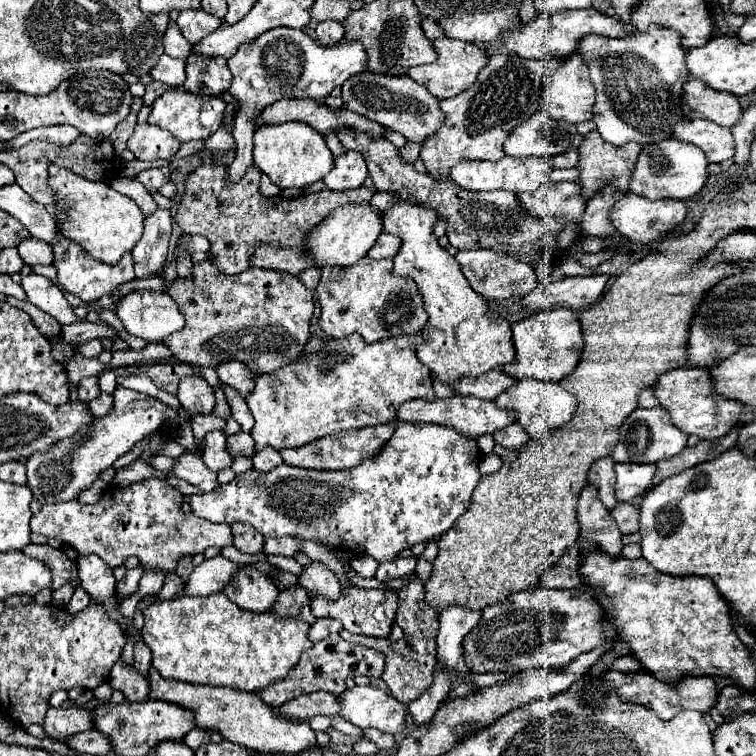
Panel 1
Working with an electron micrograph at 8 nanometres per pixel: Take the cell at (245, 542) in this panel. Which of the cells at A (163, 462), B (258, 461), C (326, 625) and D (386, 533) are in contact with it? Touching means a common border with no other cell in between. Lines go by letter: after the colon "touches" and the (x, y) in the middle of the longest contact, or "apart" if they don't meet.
A: apart
B: apart
C: apart
D: touches (252, 526)

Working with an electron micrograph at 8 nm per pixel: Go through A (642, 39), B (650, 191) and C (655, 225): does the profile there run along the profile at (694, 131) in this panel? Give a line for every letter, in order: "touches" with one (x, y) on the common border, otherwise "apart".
A: touches (674, 125)
B: touches (693, 145)
C: apart

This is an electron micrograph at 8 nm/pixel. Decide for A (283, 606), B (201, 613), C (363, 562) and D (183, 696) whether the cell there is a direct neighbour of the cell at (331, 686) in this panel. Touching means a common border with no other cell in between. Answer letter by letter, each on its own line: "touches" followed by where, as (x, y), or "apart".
A: apart
B: touches (289, 670)
C: apart
D: touches (264, 701)

